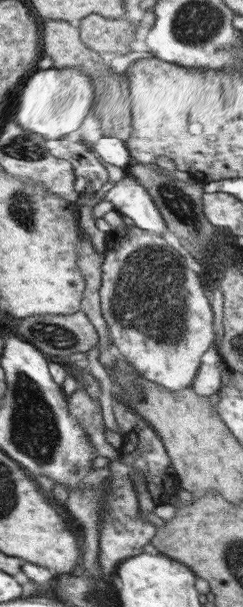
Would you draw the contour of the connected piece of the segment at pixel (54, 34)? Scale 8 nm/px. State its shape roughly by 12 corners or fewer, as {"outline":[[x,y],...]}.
{"outline":[[50,20],[53,69],[82,70],[94,85],[90,113],[102,136],[132,133],[131,83],[86,47],[77,24]]}

